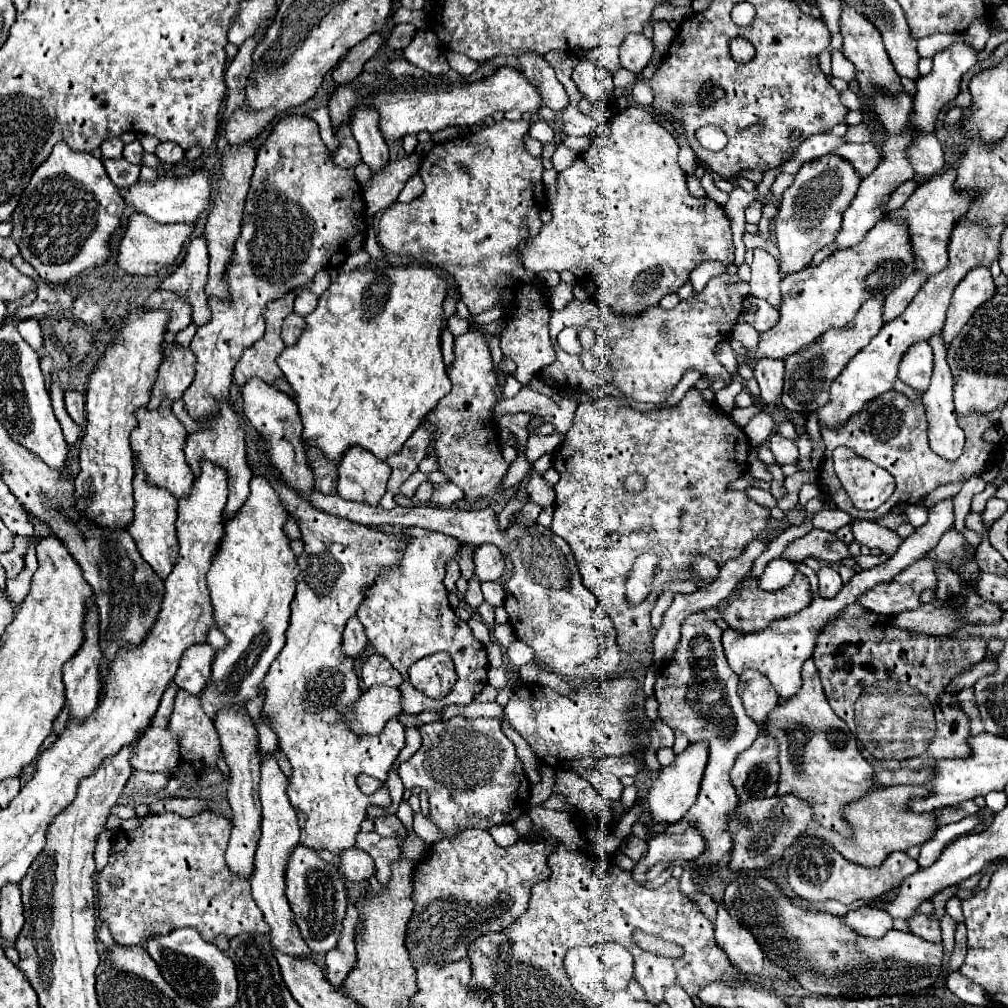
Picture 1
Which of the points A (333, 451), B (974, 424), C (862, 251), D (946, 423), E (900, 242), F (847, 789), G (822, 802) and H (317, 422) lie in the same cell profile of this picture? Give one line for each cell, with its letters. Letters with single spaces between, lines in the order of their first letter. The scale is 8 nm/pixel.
A H
B
C E
D
F G

